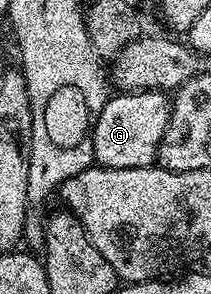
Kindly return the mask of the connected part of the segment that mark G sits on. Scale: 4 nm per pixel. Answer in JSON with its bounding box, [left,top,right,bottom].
[90,91,171,169]

